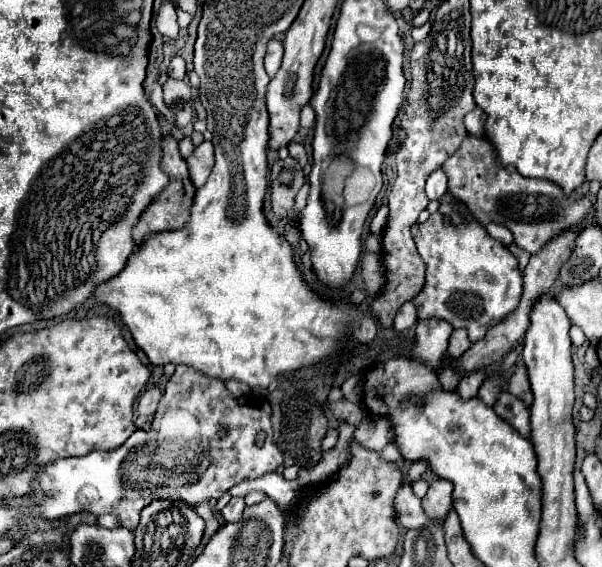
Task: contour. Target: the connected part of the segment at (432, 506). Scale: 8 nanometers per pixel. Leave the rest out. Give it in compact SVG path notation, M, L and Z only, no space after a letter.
M437 478L431 482L427 494L423 496L423 510L429 518L445 518L445 514L451 510L451 492L453 484L449 480Z

